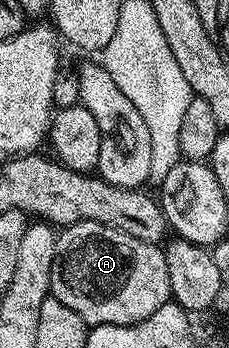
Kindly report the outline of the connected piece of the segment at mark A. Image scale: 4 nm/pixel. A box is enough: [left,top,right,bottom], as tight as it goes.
[49,220,171,326]

